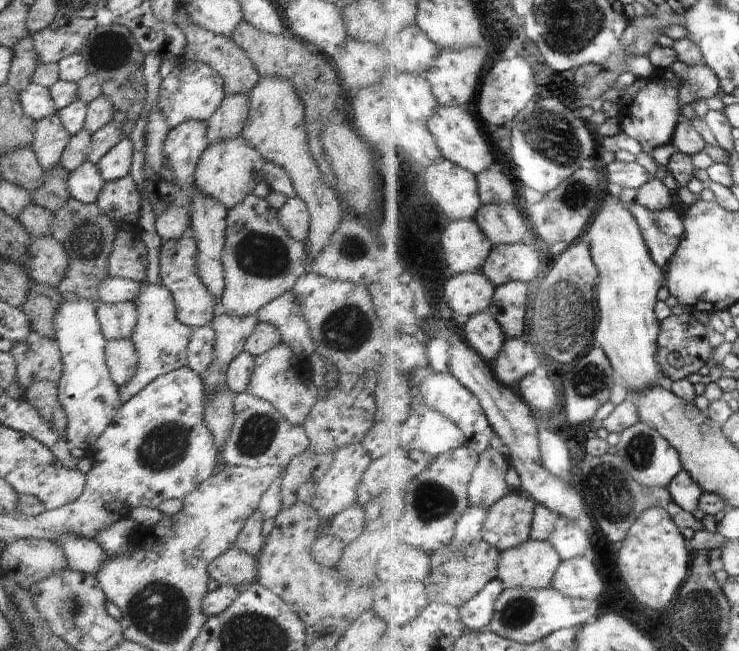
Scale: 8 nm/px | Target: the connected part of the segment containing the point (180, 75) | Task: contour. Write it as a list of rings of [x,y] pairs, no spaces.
[[[182,58],[177,61],[166,78],[163,78],[156,105],[166,118],[170,129],[188,120],[207,122],[224,100],[226,96],[224,89],[222,77],[212,66]]]

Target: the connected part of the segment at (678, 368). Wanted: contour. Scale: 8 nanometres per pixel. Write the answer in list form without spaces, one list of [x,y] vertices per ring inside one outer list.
[[[694,313],[672,315],[663,321],[656,358],[658,358],[658,364],[662,366],[665,376],[671,378],[672,381],[687,379],[688,376],[700,372],[704,366],[711,365],[714,351],[715,348],[710,345],[706,326],[695,318]]]

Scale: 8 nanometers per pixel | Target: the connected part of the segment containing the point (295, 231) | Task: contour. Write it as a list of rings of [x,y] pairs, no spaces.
[[[300,197],[288,198],[286,204],[277,212],[278,220],[282,228],[288,232],[288,236],[304,244],[310,228],[307,204]]]

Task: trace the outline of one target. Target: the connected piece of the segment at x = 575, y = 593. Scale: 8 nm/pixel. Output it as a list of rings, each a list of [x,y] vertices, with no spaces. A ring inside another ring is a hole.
[[[585,556],[563,560],[553,586],[566,596],[593,601],[606,590],[606,582],[596,564]]]

